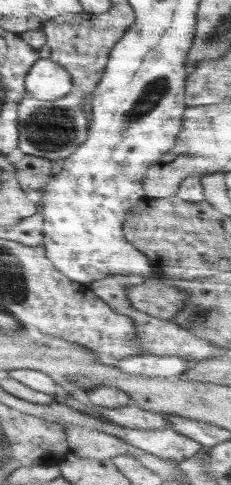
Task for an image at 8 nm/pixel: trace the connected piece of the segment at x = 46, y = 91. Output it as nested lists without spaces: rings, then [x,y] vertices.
[[[39,59],[25,75],[28,96],[38,100],[58,100],[71,92],[70,72],[51,59]]]

